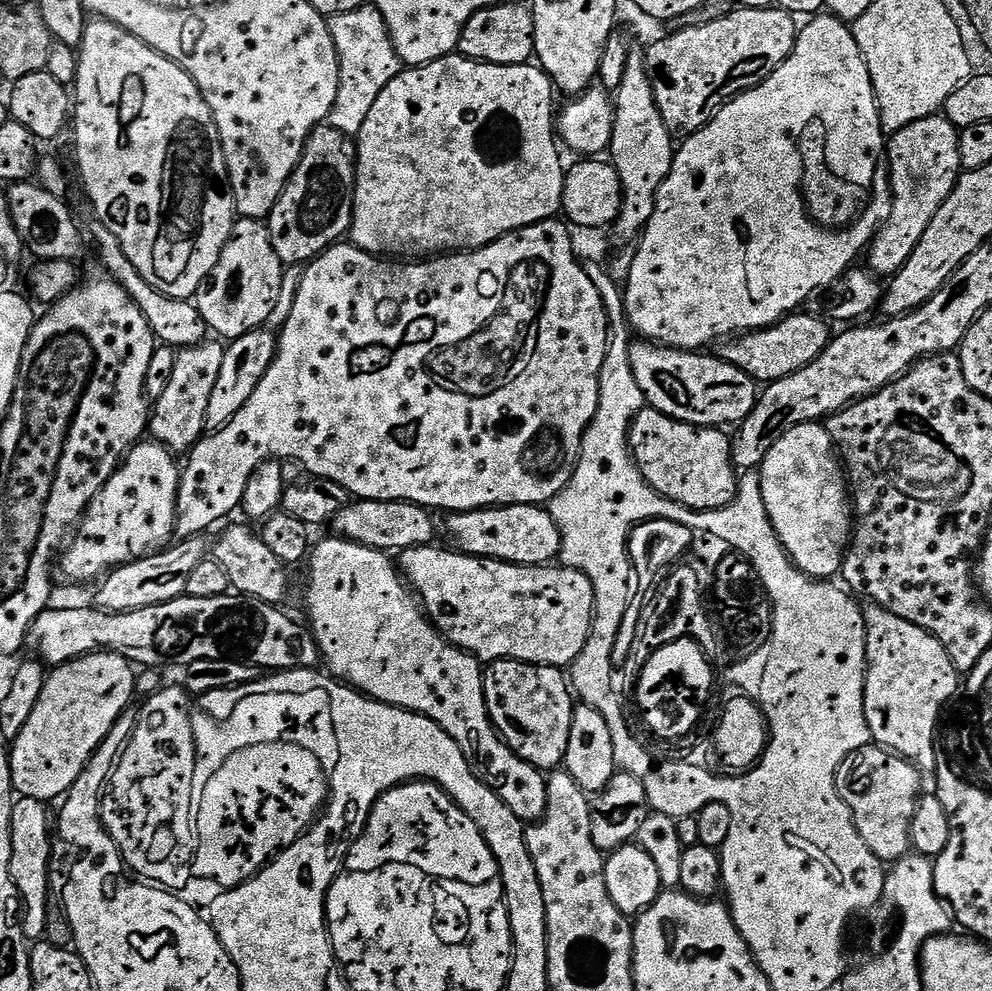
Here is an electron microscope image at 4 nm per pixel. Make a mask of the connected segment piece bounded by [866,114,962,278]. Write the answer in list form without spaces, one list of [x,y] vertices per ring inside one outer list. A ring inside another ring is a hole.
[[[943,114],[927,116],[902,130],[891,133],[886,144],[886,172],[888,168],[888,184],[892,187],[892,209],[888,212],[884,224],[879,225],[878,231],[870,241],[870,247],[866,253],[867,267],[877,277],[891,278],[900,271],[900,268],[914,254],[914,246],[926,234],[926,226],[938,214],[940,207],[946,202],[946,198],[956,189],[956,181],[962,175],[960,159],[958,158],[959,131],[948,121]]]

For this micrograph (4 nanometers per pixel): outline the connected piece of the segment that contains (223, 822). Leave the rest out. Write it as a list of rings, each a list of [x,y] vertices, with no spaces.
[[[270,740],[246,746],[221,761],[224,770],[212,780],[204,798],[200,819],[201,835],[197,838],[191,875],[196,879],[221,884],[221,889],[237,888],[256,875],[282,850],[285,841],[298,838],[305,821],[312,816],[318,796],[324,793],[318,760],[296,748],[287,748],[282,742]]]

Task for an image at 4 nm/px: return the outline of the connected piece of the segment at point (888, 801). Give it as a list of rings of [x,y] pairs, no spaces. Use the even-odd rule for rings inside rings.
[[[875,742],[854,750],[836,772],[836,783],[840,788],[835,795],[846,802],[852,811],[854,826],[858,834],[862,834],[862,842],[874,850],[879,860],[895,862],[909,855],[912,815],[922,795],[920,780],[922,773],[909,760],[903,760]]]

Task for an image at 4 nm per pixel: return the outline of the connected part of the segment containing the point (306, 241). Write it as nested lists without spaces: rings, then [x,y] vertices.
[[[321,126],[312,133],[312,137],[306,142],[304,147],[304,153],[300,159],[300,164],[294,170],[294,174],[288,180],[288,184],[282,190],[282,194],[278,198],[278,202],[274,206],[274,210],[266,217],[266,223],[268,225],[268,233],[270,234],[270,242],[274,246],[274,254],[278,254],[278,258],[286,266],[291,265],[307,265],[309,262],[316,259],[327,248],[331,248],[333,244],[337,243],[341,239],[340,236],[349,231],[352,227],[352,203],[356,197],[356,145],[353,137],[342,134],[338,130],[334,130],[331,126]]]

